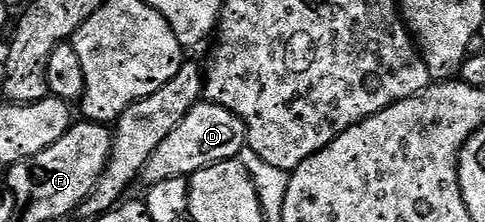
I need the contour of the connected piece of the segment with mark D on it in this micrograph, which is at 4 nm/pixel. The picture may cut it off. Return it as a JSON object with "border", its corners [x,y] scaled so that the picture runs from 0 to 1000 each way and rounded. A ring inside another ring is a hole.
{"border":[[[414,455],[375,527],[367,581],[318,671],[309,725],[299,743],[293,806],[311,833],[344,806],[375,806],[406,788],[433,743],[449,743],[468,716],[485,716],[507,662],[507,577],[491,523],[464,482],[452,482],[427,455]]]}

